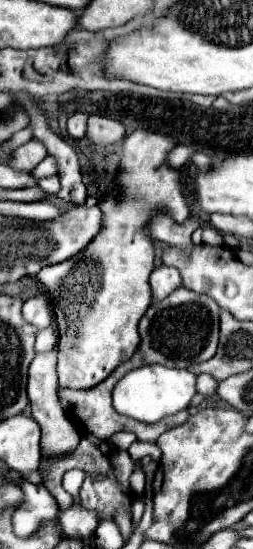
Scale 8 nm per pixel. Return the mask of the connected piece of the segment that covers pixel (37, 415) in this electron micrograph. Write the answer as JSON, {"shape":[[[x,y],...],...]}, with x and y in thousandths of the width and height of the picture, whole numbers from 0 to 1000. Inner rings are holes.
{"shape":[[[213,634],[182,645],[150,645],[126,656],[119,689],[111,689],[119,747],[126,747],[126,761],[166,780],[166,823],[174,823],[174,831],[261,827],[261,823],[292,820],[324,798],[324,787],[308,783],[308,776],[292,769],[277,769],[277,761],[245,750],[245,740],[229,736],[221,707],[229,707],[229,685],[221,685],[221,634]]]}

